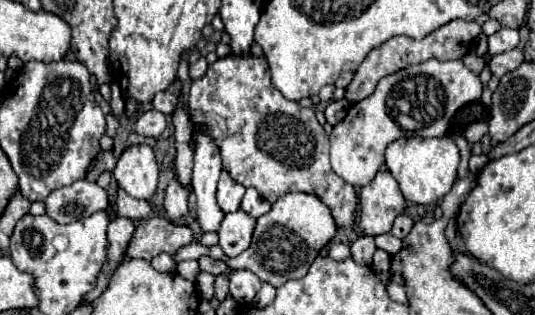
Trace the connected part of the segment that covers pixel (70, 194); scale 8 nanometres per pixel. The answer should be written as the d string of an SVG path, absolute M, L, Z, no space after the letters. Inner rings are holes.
M78 179L68 187L56 189L46 199L46 213L58 223L72 223L106 207L108 207L106 189L86 179Z

